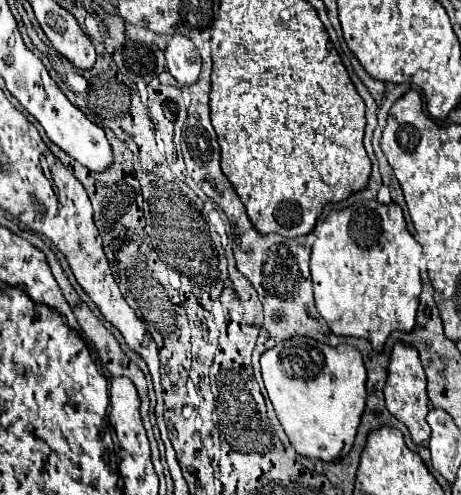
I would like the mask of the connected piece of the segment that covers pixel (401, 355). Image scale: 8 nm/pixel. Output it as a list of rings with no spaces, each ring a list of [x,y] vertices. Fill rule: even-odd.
[[[395,343],[393,353],[391,353],[391,361],[387,367],[387,381],[385,381],[385,407],[389,409],[389,413],[399,419],[411,433],[413,443],[423,443],[429,439],[431,435],[431,427],[427,425],[425,417],[429,413],[429,397],[427,397],[427,379],[423,373],[423,367],[419,363],[419,355],[415,347],[403,345],[403,343]]]

